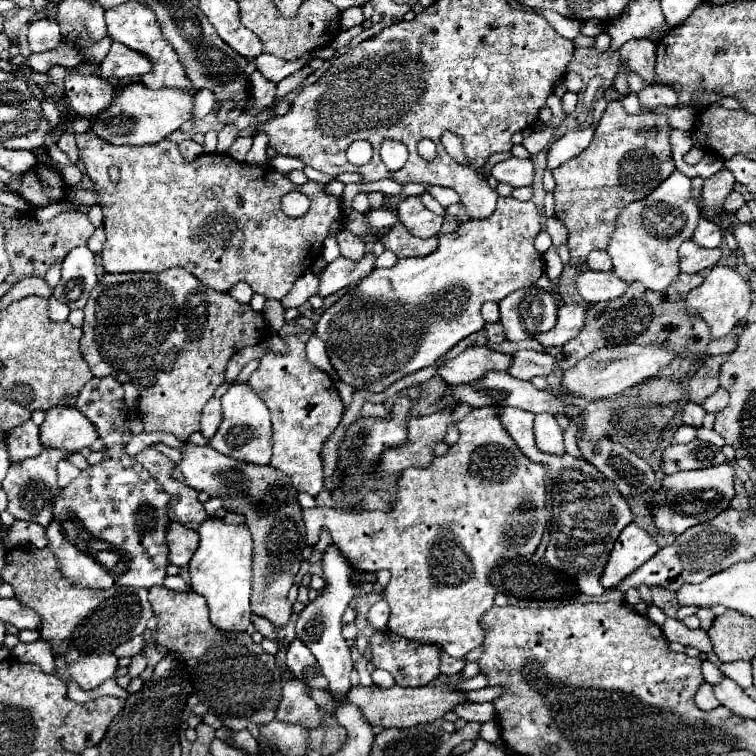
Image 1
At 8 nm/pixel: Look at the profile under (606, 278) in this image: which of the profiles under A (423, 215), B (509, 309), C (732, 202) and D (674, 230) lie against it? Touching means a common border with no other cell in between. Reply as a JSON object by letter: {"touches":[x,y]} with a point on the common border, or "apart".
{"A":"apart","B":"apart","C":"apart","D":{"touches":[619,276]}}

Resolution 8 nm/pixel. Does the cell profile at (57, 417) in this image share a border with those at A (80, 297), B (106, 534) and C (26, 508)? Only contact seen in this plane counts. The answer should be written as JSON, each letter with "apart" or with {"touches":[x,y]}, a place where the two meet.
{"A":"apart","B":{"touches":[87,419]},"C":{"touches":[59,449]}}

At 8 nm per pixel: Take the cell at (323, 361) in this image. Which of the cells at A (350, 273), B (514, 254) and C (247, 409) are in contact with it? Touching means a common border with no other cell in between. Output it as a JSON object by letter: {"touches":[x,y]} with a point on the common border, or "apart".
{"A":"apart","B":{"touches":[328,355]},"C":"apart"}

